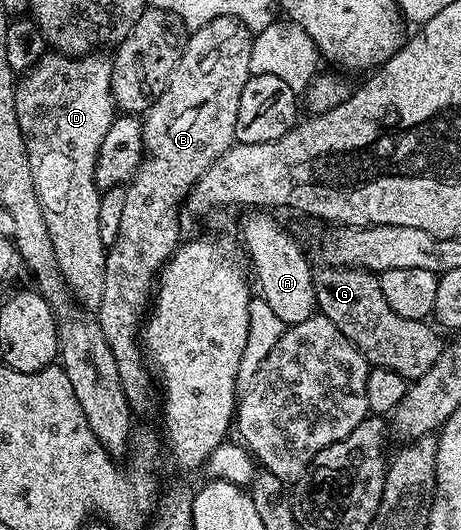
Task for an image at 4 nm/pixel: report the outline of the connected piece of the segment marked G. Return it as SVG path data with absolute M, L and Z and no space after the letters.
M333 266L314 277L317 311L327 316L364 354L371 366L396 370L408 382L416 382L442 357L444 340L438 337L437 327L429 328L426 320L400 318L384 298L378 276L364 268Z

